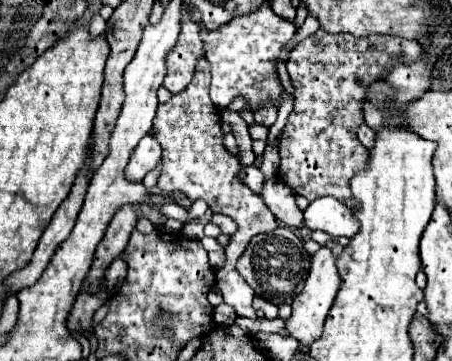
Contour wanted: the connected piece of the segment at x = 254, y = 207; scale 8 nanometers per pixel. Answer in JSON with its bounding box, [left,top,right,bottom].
[151,57,277,319]

